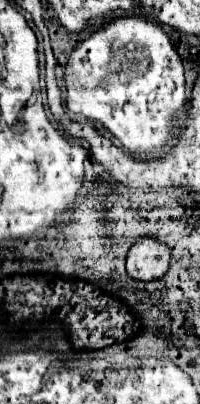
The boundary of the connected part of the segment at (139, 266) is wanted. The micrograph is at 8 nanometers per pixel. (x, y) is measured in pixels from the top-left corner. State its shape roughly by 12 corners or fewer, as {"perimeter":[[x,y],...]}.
{"perimeter":[[139,238],[127,254],[127,274],[151,282],[169,270],[169,248]]}

